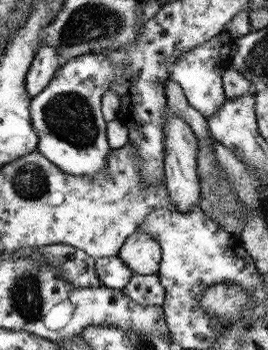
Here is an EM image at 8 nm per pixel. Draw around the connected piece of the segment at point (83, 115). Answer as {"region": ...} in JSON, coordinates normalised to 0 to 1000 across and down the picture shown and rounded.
{"region":[[[511,111],[489,114],[414,154],[377,149],[377,154],[310,154],[287,166],[265,166],[224,186],[209,217],[179,237],[179,246],[116,286],[119,354],[142,386],[138,431],[243,494],[343,503],[358,494],[399,491],[399,440],[425,423],[414,423],[410,406],[399,400],[399,349],[373,314],[381,269],[407,257],[407,240],[455,211],[481,163],[474,149],[507,117]]]}

